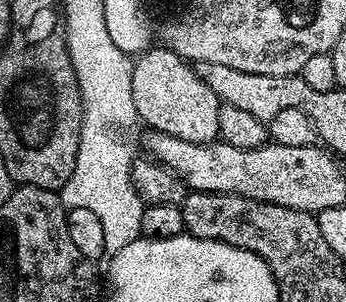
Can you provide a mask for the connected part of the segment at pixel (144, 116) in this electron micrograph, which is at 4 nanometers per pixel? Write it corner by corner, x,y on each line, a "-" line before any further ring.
165,47
150,49
146,54
134,61
132,71
132,103
136,103
136,111
143,122
147,121
150,129
168,135
176,135
176,139
188,139
188,143
207,144
218,137
219,99
202,79
194,74
194,66
180,55

